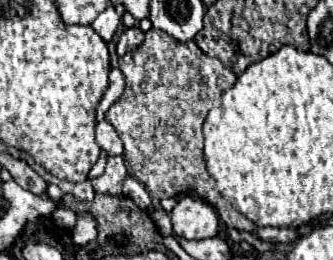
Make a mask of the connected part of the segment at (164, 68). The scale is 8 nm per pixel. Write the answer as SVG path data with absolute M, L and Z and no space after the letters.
M150 29L140 47L120 57L118 69L126 79L126 91L110 107L106 121L116 127L124 143L124 157L130 173L158 199L194 191L218 211L228 229L234 227L236 231L254 233L256 225L220 197L202 155L202 123L212 107L210 95L220 95L231 88L237 76L218 59L204 55L194 41L176 41L160 29Z

